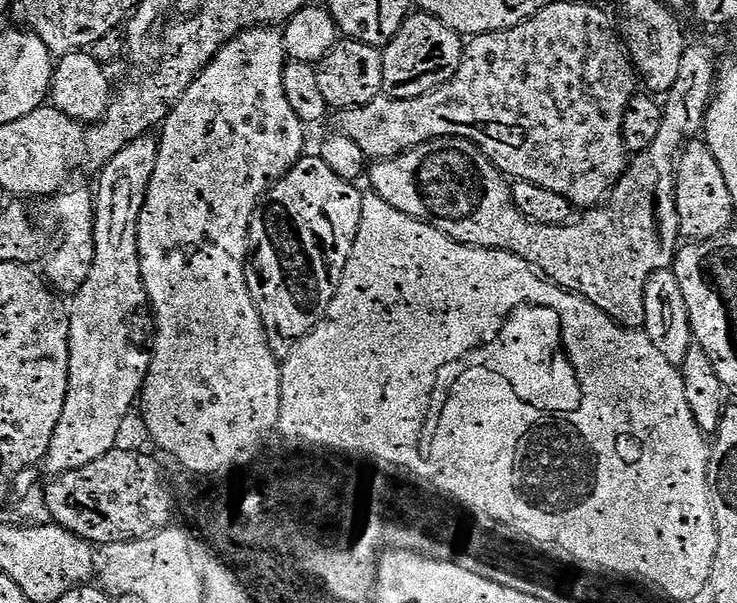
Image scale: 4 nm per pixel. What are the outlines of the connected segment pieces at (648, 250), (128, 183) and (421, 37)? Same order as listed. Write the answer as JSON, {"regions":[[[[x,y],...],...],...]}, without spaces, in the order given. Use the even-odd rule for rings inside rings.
{"regions":[[[[689,43],[679,67],[678,80],[666,94],[662,104],[664,117],[662,130],[658,130],[658,138],[654,138],[653,144],[631,161],[624,177],[611,189],[603,204],[587,209],[579,222],[565,228],[542,226],[527,220],[518,206],[514,206],[509,177],[498,171],[476,144],[457,136],[432,140],[404,152],[401,156],[375,161],[370,168],[370,188],[386,202],[390,202],[390,206],[402,210],[402,214],[410,214],[410,218],[418,218],[423,224],[434,226],[434,230],[442,230],[442,234],[454,238],[460,244],[468,244],[471,248],[509,252],[522,258],[541,276],[551,280],[559,288],[565,288],[567,292],[589,300],[616,323],[640,330],[644,327],[646,314],[646,282],[654,273],[667,272],[673,267],[678,245],[682,240],[676,201],[676,165],[680,153],[684,151],[684,145],[703,133],[708,105],[711,104],[717,87],[715,50],[708,44]]],[[[155,135],[140,136],[118,150],[98,173],[100,185],[94,188],[94,266],[86,282],[71,297],[72,304],[70,300],[68,393],[46,457],[52,478],[90,466],[117,447],[120,427],[128,411],[133,411],[148,373],[149,353],[132,341],[128,323],[146,304],[138,254],[138,222],[150,178],[154,178],[154,166],[158,166],[159,150]]],[[[417,11],[409,15],[398,34],[394,34],[394,38],[382,49],[383,95],[395,100],[409,100],[430,94],[443,84],[450,83],[462,66],[465,47],[465,41],[459,32],[434,18],[429,12]]]]}

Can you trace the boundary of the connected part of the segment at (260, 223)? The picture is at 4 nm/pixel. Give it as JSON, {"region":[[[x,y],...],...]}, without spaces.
{"region":[[[306,154],[269,188],[262,207],[254,214],[248,235],[248,289],[277,357],[287,357],[297,342],[316,329],[341,284],[361,225],[363,191],[357,188],[336,175],[319,155]]]}

